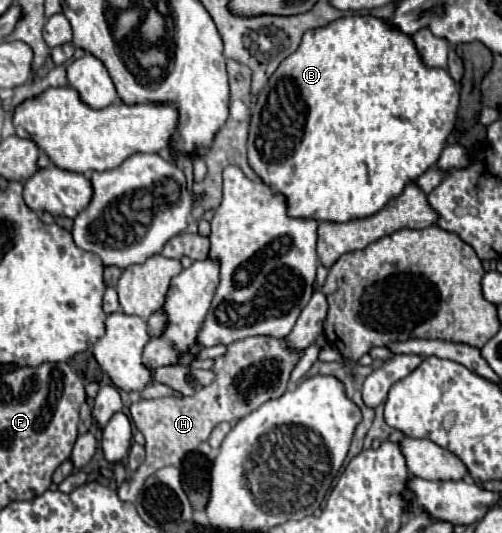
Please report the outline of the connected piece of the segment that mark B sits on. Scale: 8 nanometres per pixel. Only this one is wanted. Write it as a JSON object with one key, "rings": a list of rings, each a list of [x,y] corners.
{"rings":[[[345,16],[339,20],[329,22],[327,26],[307,30],[299,48],[287,56],[279,68],[269,78],[267,86],[259,92],[259,98],[253,106],[253,116],[249,124],[249,166],[259,174],[259,178],[273,186],[277,192],[287,196],[289,214],[295,218],[315,218],[315,220],[329,220],[329,222],[349,222],[357,218],[367,218],[379,212],[391,198],[399,196],[403,188],[413,180],[417,180],[427,168],[435,166],[441,150],[445,148],[445,140],[455,126],[459,108],[459,88],[453,82],[451,74],[443,68],[429,68],[423,64],[415,42],[409,34],[395,30],[387,20],[375,16]]]}

